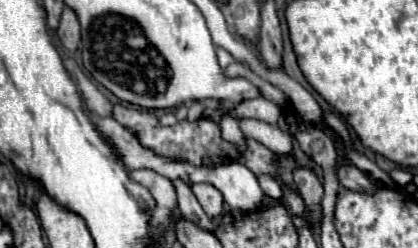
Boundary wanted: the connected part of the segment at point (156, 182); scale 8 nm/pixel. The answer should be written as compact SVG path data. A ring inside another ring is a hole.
M133 170L129 174L135 182L141 182L143 186L147 186L151 190L151 194L157 202L151 226L159 228L167 218L173 216L173 210L177 206L177 198L175 198L175 190L173 190L171 180L153 172L153 170Z

